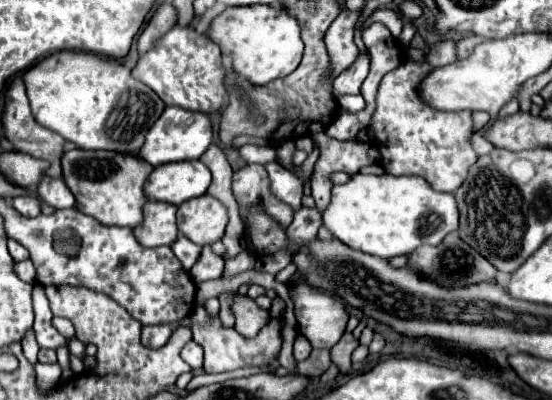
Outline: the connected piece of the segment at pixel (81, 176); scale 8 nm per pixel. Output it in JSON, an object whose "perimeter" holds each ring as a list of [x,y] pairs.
{"perimeter":[[[72,149],[62,155],[62,179],[66,187],[72,191],[76,199],[76,209],[84,215],[94,217],[102,225],[120,225],[120,227],[136,227],[142,221],[142,205],[146,203],[146,195],[142,191],[144,181],[152,173],[152,165],[146,163],[140,157],[126,155],[126,153],[114,153],[114,151],[84,151],[84,149]]]}

